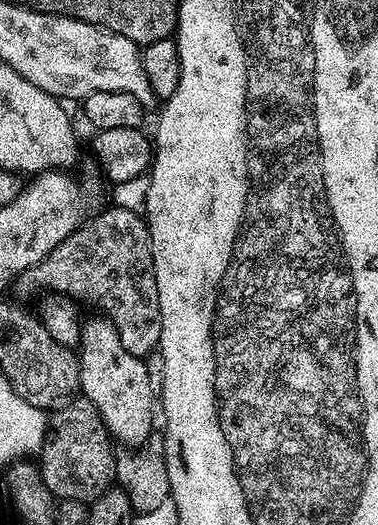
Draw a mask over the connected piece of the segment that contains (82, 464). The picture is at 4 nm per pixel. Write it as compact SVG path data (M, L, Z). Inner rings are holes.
M74 398L49 413L40 467L44 486L48 486L58 500L93 502L101 498L115 483L115 459L115 441L106 428L100 410L91 400Z

